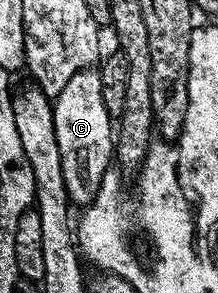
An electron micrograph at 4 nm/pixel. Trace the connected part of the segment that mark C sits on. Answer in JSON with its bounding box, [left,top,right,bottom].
[53,70,116,206]

